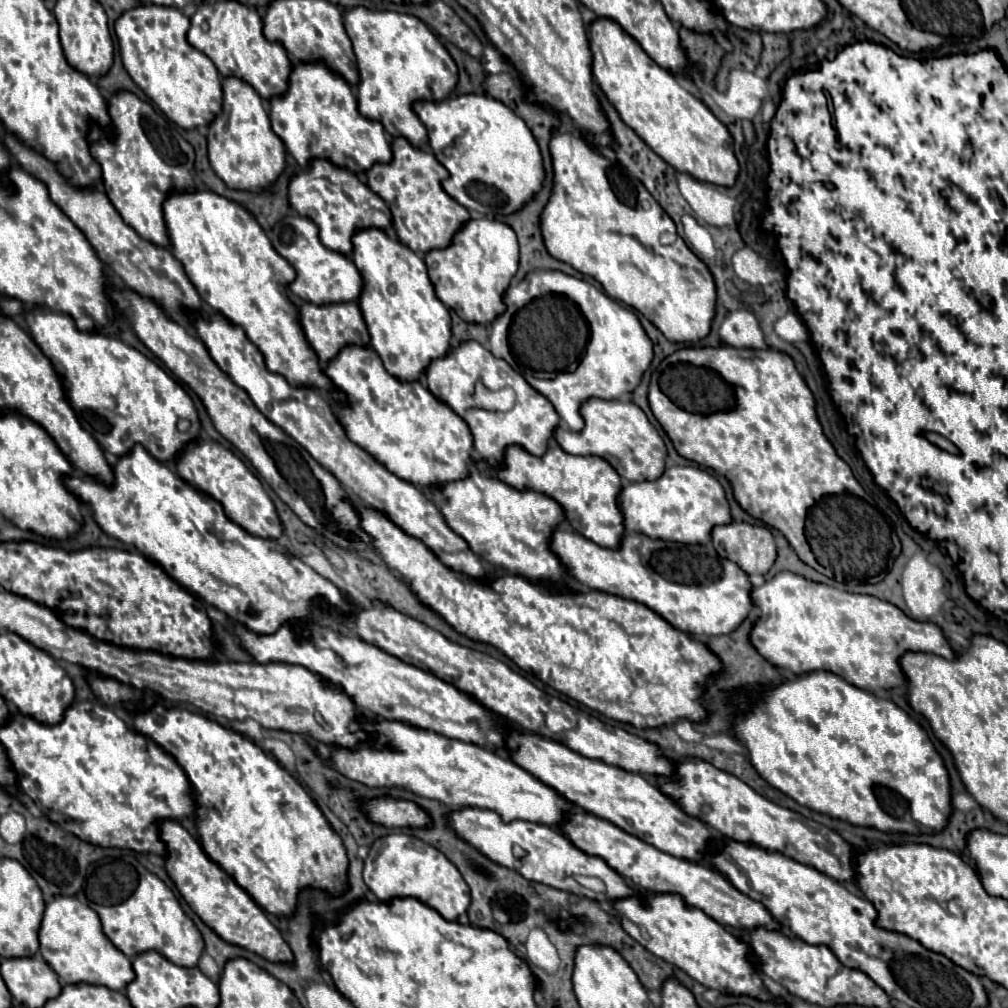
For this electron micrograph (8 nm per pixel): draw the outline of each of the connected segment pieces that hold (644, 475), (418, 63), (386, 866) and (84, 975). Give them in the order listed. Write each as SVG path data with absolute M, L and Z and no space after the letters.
M591 397L581 403L579 409L585 427L581 431L569 431L557 427L553 439L571 455L597 455L605 459L625 481L653 481L665 469L665 443L649 423L647 415L631 401L597 399Z
M351 7L345 11L345 31L353 43L353 51L357 57L359 69L359 85L357 85L357 109L363 117L379 121L393 137L405 137L415 147L427 143L427 131L419 117L413 111L413 103L427 99L427 101L441 101L449 97L457 83L457 65L443 47L443 43L435 37L435 33L417 17L413 15L399 15L393 11L371 11L367 7Z
M389 833L371 845L365 859L363 879L379 901L391 901L393 897L415 897L447 921L455 921L471 903L469 887L457 867L439 849L407 833Z
M59 895L45 905L43 923L39 929L39 953L59 975L61 985L91 983L123 991L135 977L131 961L105 937L99 915L77 897Z

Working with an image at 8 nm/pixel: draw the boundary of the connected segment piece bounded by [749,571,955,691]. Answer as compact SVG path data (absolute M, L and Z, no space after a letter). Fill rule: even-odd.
M781 571L773 579L765 581L761 587L753 587L751 599L753 599L753 605L759 609L759 617L753 623L753 629L749 635L751 645L771 665L783 667L795 675L825 669L843 677L847 683L863 691L877 691L877 689L891 689L891 687L903 685L905 679L903 679L897 659L905 651L923 651L923 653L933 653L945 659L955 657L943 631L935 623L915 621L887 601L881 601L871 595L847 593L831 585L815 583L791 571Z

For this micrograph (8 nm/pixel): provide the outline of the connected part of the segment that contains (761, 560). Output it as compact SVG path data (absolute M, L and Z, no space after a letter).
M731 521L711 531L713 547L719 557L737 563L745 573L765 575L775 563L775 543L769 529Z

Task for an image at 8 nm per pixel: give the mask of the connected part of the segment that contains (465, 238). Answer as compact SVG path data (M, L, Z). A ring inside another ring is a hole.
M469 219L453 235L445 249L425 253L425 265L435 283L437 297L467 323L491 323L503 313L503 289L519 267L519 243L515 231L497 219Z

